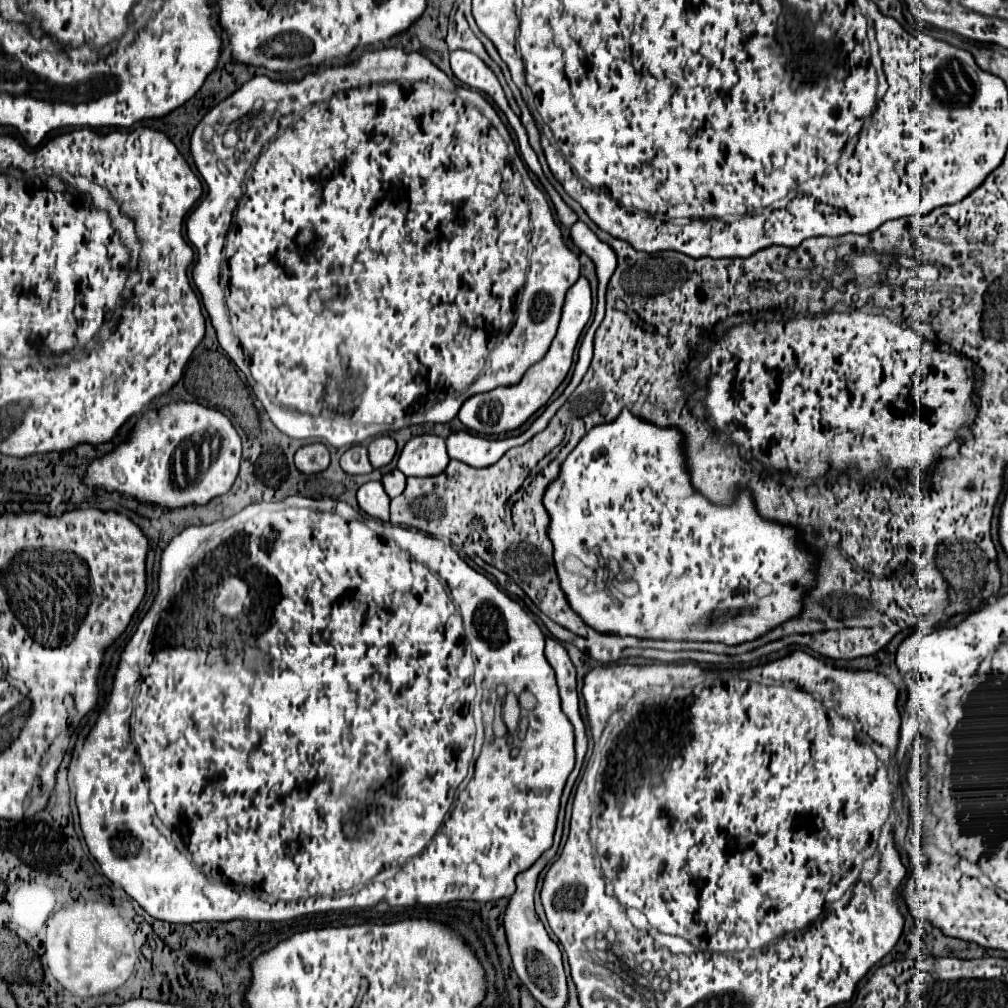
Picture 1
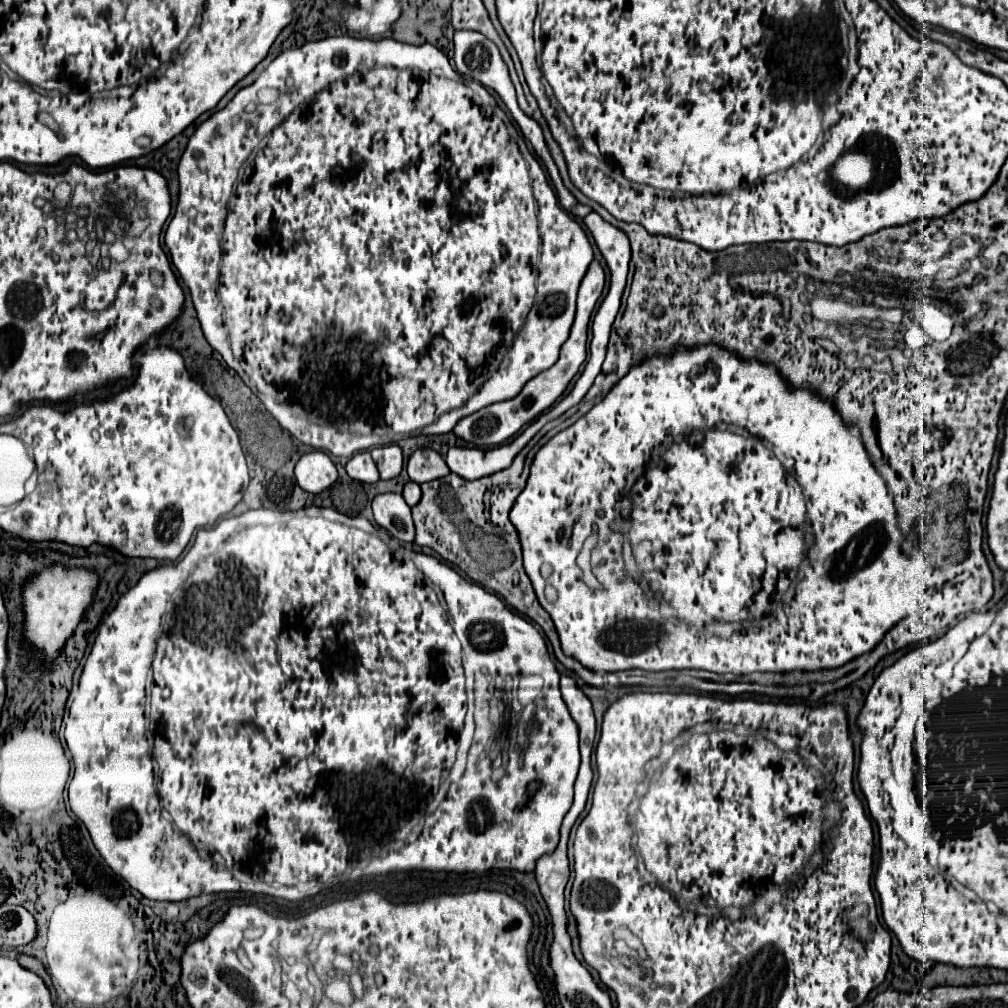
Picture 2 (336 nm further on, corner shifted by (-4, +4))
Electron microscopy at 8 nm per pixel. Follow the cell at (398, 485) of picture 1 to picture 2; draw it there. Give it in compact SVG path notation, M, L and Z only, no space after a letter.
M406 482L402 496L404 496L404 500L406 500L406 504L408 504L408 506L414 506L414 504L418 504L418 500L420 500L420 496L422 496L422 492L420 492L420 486L418 486L416 482Z

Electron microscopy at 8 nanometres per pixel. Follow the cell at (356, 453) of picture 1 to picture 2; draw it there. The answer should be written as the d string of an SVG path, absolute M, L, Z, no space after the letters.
M370 452L354 454L346 464L346 472L352 480L360 480L360 482L376 482L380 478Z

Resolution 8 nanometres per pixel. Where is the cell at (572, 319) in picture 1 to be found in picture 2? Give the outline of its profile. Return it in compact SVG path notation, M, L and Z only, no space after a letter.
M594 260L586 272L586 276L582 278L580 290L578 290L578 310L576 310L576 320L572 324L570 336L568 340L562 344L560 348L560 358L558 362L540 372L538 376L534 376L532 380L528 380L528 384L522 388L522 392L516 398L504 400L504 402L496 402L492 406L486 406L466 418L462 418L456 426L454 426L454 434L460 436L462 440L466 440L472 446L484 448L484 446L494 446L494 444L502 444L504 440L512 438L514 434L518 434L526 424L530 424L536 416L540 416L544 410L548 410L566 390L566 386L570 384L570 380L576 376L576 372L580 370L584 358L586 358L586 332L588 332L588 322L592 316L592 310L604 290L604 270L602 266Z

